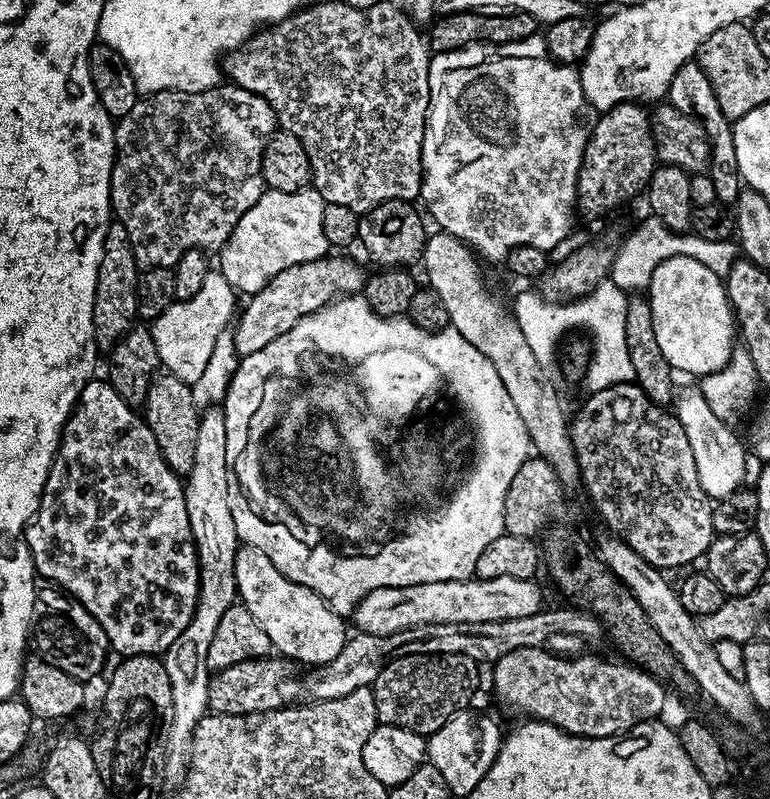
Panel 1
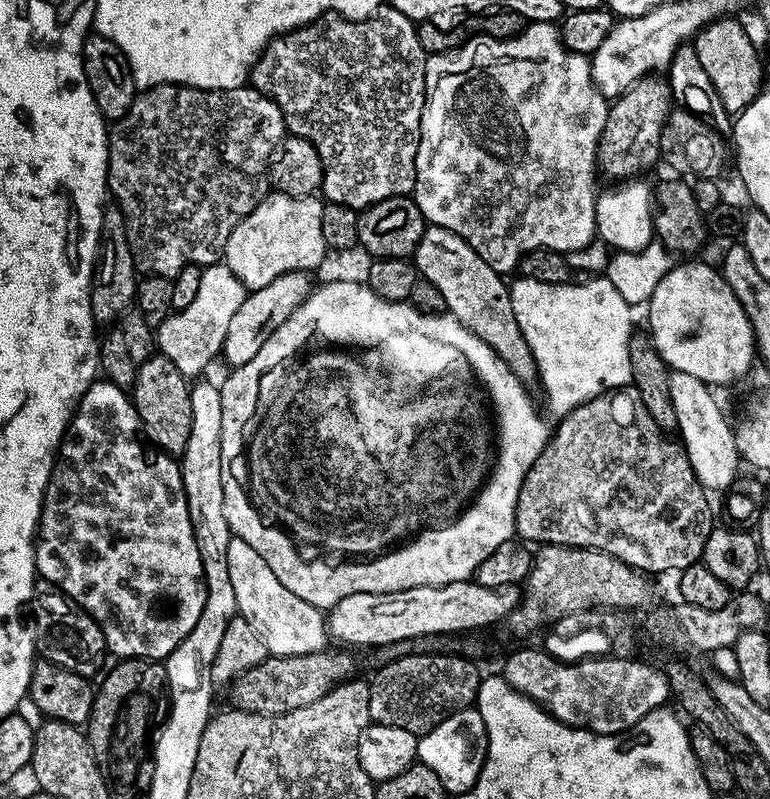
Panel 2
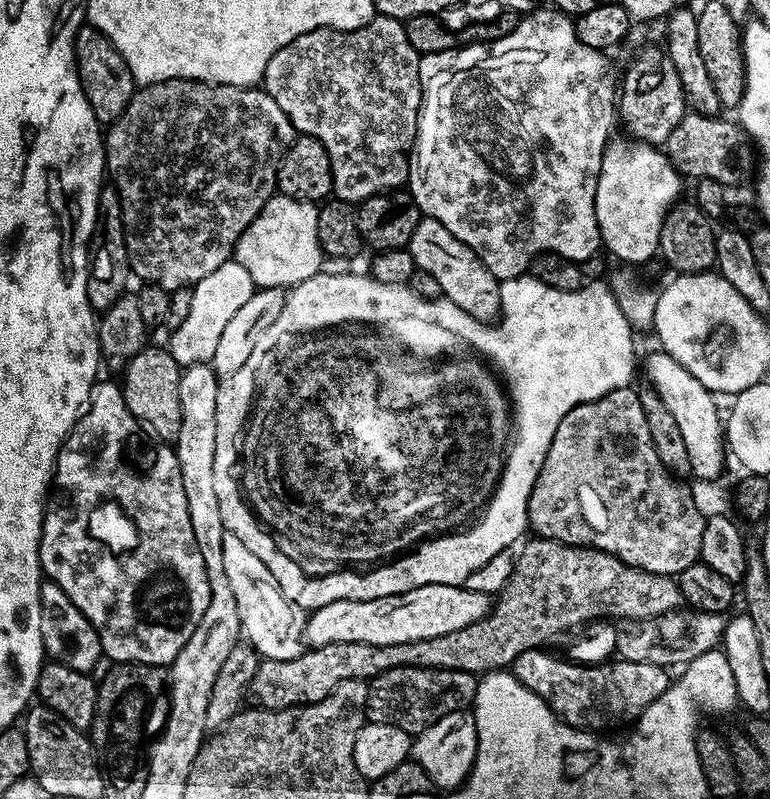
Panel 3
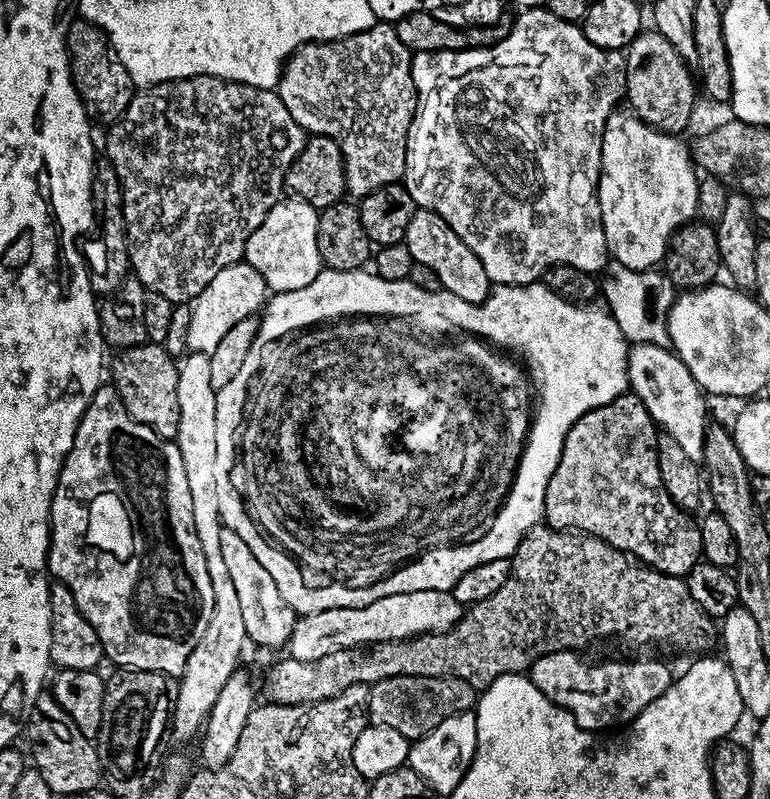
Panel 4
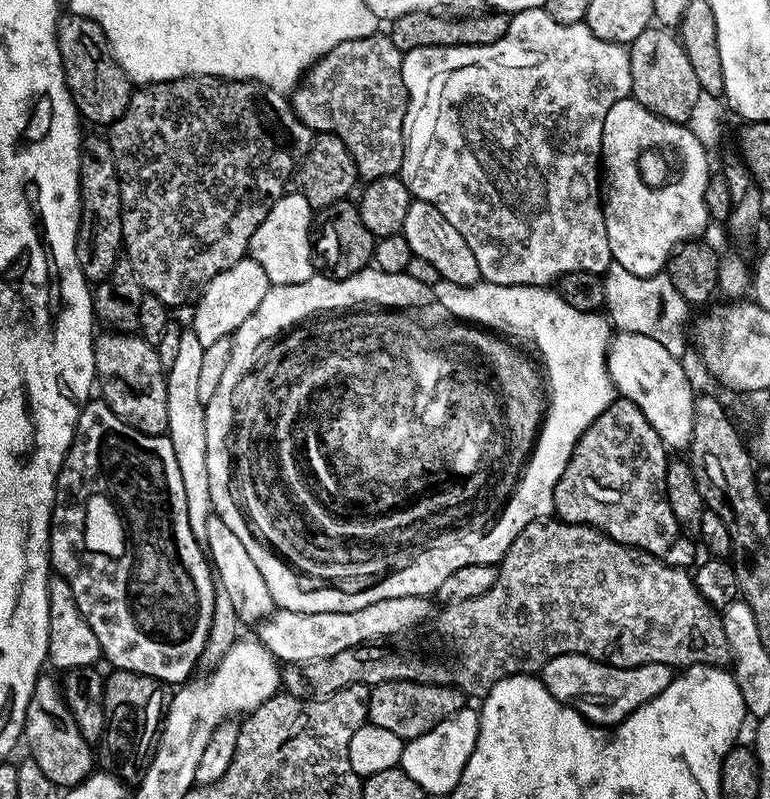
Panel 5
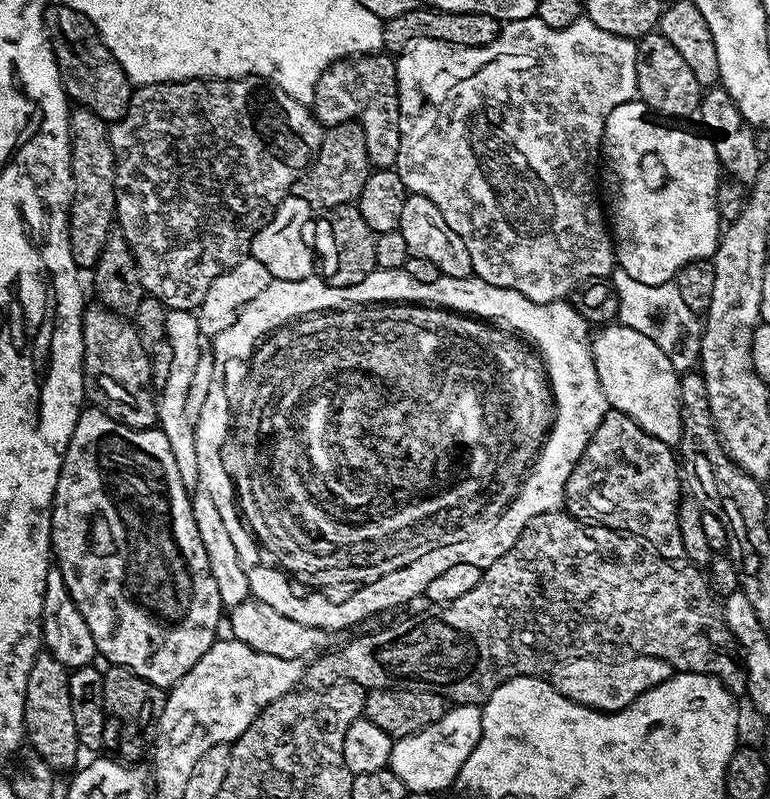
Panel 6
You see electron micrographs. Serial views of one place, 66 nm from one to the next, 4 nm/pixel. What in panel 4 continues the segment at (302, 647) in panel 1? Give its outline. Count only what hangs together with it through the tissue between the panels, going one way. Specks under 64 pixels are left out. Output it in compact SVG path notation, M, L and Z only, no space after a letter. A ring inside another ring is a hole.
M221 531L218 551L222 553L222 566L226 569L226 578L235 584L234 599L238 602L238 618L242 618L242 630L245 641L253 644L268 660L291 660L294 656L293 634L300 624L302 613L278 590L278 582L270 578L270 574L234 538L234 534Z

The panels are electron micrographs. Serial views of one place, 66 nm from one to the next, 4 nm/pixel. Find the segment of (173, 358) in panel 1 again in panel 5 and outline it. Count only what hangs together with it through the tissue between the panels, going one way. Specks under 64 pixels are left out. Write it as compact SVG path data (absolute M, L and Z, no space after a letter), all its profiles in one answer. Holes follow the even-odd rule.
M250 258L234 262L230 270L218 274L209 284L204 285L194 304L196 313L192 316L190 330L196 335L198 342L202 342L204 348L219 339L231 337L236 328L254 314L254 310L265 297L268 287L266 270L262 270L258 262Z

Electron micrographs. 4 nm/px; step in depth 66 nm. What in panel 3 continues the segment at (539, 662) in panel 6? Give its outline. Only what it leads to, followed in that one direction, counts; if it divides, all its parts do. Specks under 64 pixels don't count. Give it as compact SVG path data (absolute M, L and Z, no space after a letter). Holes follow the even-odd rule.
M532 538L532 541L515 557L515 568L508 584L499 593L494 607L487 616L462 630L454 630L438 638L426 638L418 642L405 644L371 644L370 642L338 642L321 648L312 648L298 658L289 660L261 659L254 678L248 683L248 696L259 707L269 710L298 708L305 704L322 702L339 684L348 680L370 682L378 674L391 668L414 666L415 668L445 668L462 670L473 674L487 674L507 669L526 650L544 648L555 636L576 628L579 624L588 626L601 618L625 616L625 621L653 619L660 614L675 612L681 607L682 599L677 581L671 576L654 574L631 567L612 555L611 552L599 552L597 548L585 548L563 544L561 540Z

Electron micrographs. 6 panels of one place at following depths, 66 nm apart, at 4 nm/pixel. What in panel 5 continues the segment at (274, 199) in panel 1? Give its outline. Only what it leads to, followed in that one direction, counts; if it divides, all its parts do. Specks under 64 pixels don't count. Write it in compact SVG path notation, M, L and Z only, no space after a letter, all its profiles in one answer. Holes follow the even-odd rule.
M298 190L285 191L274 202L262 226L250 238L248 256L266 270L269 285L305 282L314 273L314 210Z

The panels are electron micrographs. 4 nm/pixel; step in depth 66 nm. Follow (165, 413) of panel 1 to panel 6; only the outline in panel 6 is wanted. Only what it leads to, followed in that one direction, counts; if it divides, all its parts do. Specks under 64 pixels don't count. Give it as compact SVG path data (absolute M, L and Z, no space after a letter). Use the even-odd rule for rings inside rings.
M99 302L84 309L84 394L89 405L101 408L119 424L131 428L155 428L158 424L158 396L151 376L149 349L136 333L135 324L114 314Z

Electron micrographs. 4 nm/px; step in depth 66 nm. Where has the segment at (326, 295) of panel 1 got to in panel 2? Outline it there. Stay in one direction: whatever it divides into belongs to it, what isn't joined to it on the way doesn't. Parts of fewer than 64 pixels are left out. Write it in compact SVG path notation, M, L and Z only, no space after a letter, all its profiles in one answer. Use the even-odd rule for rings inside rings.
M292 271L279 275L269 285L253 289L245 295L242 306L238 308L224 339L223 359L226 358L231 367L240 367L254 358L258 350L266 343L269 335L276 331L286 318L301 305L314 289L308 272Z

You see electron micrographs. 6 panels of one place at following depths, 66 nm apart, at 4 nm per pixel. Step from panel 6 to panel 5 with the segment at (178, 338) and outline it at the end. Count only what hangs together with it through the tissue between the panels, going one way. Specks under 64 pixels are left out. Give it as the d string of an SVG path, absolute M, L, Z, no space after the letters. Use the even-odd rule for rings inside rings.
M184 330L181 334L179 343L179 353L176 355L174 366L168 369L168 431L166 433L168 441L174 446L174 458L178 458L178 470L182 474L182 486L186 486L186 510L190 518L190 530L194 530L194 538L201 542L206 541L206 522L214 514L212 507L212 499L210 498L210 474L206 474L206 422L204 421L206 404L198 400L198 378L201 377L201 365L204 347L202 342L198 342L198 338L191 330Z

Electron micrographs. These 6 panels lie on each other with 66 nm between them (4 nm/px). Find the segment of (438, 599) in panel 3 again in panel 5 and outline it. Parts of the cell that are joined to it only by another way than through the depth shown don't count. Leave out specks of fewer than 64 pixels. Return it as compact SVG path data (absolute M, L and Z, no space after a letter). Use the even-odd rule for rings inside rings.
M407 596L374 602L370 606L362 606L362 610L353 612L302 614L276 610L259 625L261 628L258 639L266 646L266 650L272 652L277 661L285 665L305 664L318 658L330 658L338 654L338 650L410 632L413 628L423 625L433 615L431 603L433 604L433 601L427 596Z

